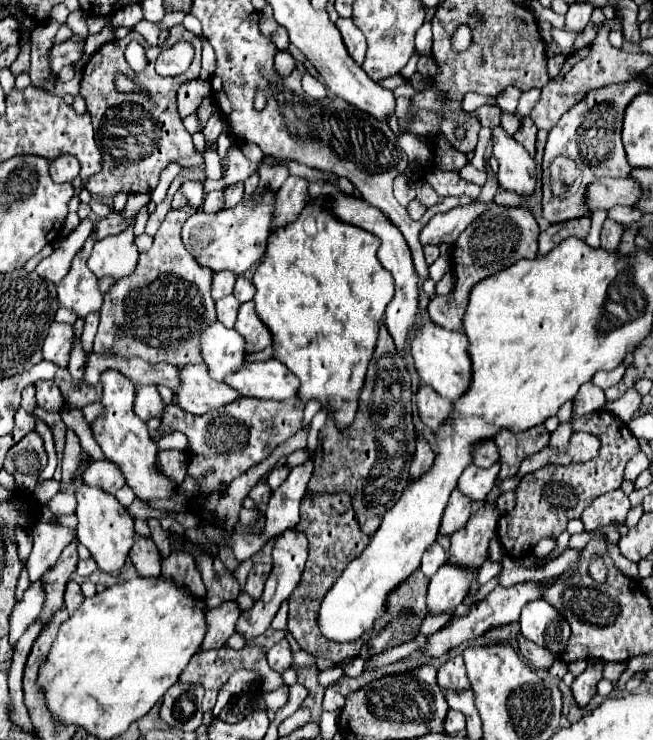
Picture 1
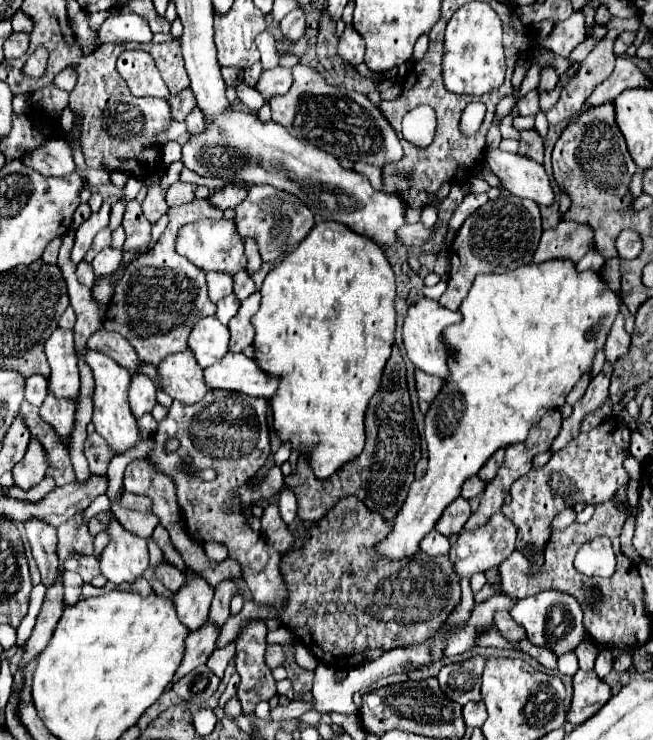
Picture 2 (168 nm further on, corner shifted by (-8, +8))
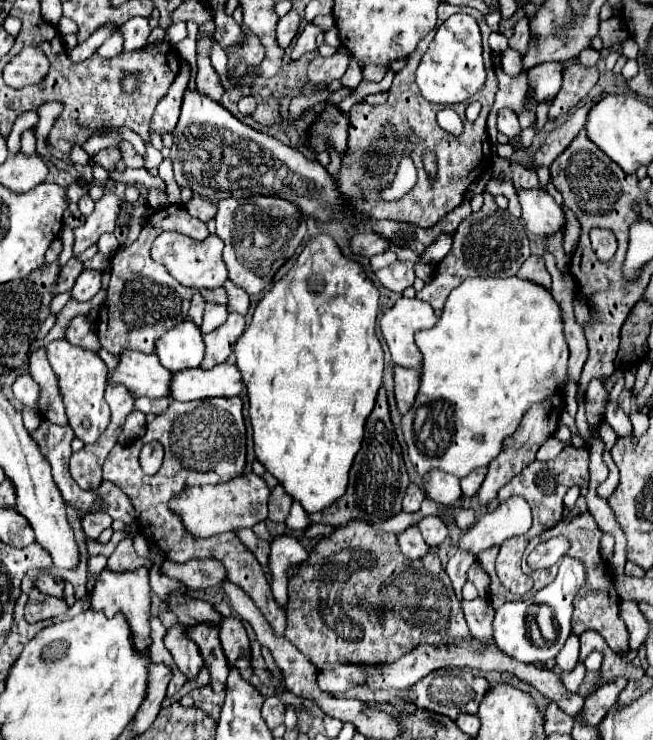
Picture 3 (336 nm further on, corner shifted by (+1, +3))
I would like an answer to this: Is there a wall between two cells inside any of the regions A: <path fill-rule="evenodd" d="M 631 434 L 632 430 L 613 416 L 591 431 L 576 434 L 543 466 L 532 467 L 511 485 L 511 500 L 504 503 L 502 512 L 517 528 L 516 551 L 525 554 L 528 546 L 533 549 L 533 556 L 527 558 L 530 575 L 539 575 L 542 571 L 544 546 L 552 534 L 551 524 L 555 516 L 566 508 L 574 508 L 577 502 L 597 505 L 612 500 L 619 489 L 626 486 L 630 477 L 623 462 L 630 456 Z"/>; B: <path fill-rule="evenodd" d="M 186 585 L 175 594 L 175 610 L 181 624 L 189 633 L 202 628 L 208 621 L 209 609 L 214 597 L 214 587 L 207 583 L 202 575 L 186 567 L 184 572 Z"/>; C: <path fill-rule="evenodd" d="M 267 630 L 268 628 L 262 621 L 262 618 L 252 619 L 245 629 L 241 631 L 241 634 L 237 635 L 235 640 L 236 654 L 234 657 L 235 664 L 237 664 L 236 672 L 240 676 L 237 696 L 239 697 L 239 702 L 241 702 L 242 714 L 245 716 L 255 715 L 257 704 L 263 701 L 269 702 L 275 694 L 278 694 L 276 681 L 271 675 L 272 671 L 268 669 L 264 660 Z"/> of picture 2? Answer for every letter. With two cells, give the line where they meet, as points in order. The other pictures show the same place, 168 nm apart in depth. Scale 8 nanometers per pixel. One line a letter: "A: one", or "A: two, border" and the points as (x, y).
A: one
B: one
C: one

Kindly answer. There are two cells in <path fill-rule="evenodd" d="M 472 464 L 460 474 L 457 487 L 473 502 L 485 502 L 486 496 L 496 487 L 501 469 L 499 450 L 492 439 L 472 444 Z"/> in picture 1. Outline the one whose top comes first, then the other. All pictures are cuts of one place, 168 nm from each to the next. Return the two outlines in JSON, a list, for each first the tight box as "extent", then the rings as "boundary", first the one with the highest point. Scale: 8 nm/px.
[{"extent":[472,439,500,468],"boundary":[[[492,439],[477,441],[472,444],[472,463],[479,468],[489,468],[500,461],[499,450]]]},{"extent":[457,461,501,502],"boundary":[[[500,461],[495,462],[489,468],[479,468],[475,464],[469,464],[465,471],[460,474],[457,487],[462,494],[466,494],[473,502],[485,502],[486,496],[496,487],[499,471],[501,469]]]}]

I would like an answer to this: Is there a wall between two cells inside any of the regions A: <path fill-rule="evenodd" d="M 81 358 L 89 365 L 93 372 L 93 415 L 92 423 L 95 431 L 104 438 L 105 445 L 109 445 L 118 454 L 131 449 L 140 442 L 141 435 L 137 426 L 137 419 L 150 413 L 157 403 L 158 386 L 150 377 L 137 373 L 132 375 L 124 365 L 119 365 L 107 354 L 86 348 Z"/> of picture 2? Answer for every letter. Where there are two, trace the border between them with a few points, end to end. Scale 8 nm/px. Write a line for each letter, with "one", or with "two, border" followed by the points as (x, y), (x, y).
A: two, border (132, 375), (127, 383), (127, 404), (136, 419)

